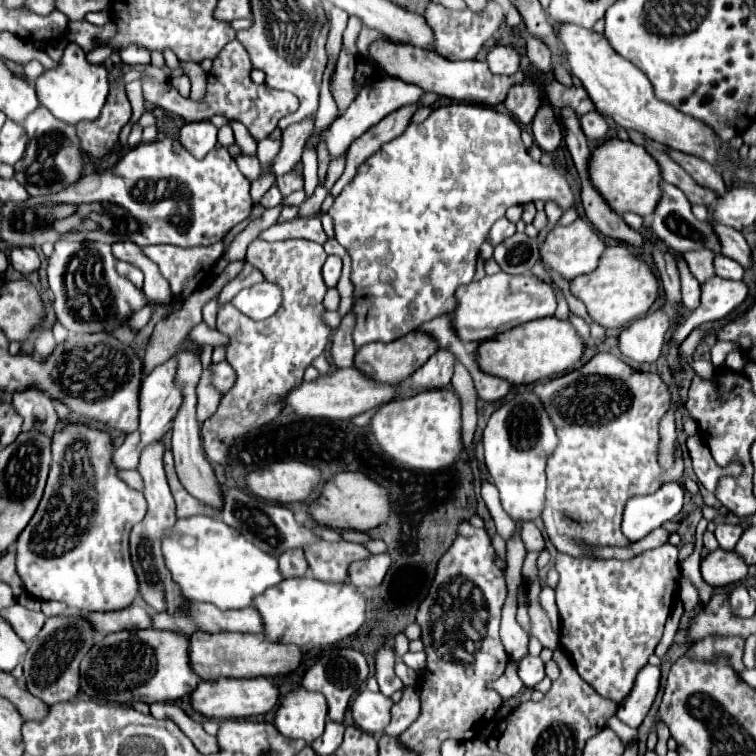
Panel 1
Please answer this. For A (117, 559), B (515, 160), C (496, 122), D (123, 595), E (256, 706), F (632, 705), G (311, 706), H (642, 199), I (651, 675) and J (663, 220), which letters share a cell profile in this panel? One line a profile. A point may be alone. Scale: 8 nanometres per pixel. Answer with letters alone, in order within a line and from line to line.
A D
B C
E
F I
G
H
J

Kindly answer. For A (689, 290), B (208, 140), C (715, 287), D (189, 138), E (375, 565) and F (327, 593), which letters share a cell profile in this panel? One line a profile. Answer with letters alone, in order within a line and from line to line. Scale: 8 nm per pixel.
A
B D
C
E
F

